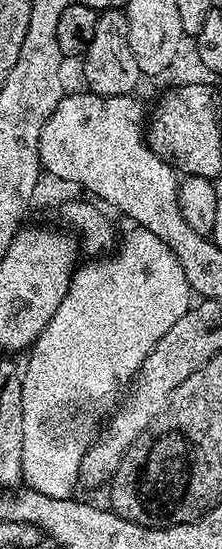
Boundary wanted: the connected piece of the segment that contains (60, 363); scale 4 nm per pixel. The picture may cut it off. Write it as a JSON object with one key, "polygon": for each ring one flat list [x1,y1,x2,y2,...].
{"polygon":[[133,227,133,230,122,241,120,238,115,251,102,256,100,259,90,261,93,261,90,265,82,264,74,272,73,278,69,281,69,286,67,287,67,295,63,295,63,303,59,303,59,311,55,311,55,315,47,323,47,327,43,327,43,331,28,350,29,362,26,363,25,367,23,365,23,372,20,374,23,411,22,482,28,488,39,491,39,495,51,495,51,499,67,499,76,494,75,491,77,487,79,488,80,482,80,463,84,457,85,450,91,444,90,438,81,437,85,433,85,421,81,417,73,417,73,409,89,409,92,405,105,405,120,391,121,385,127,384,128,386,136,377,143,361,147,359,156,344,163,339,163,335,170,331,171,327,179,319,182,319,191,306,191,300,189,300,189,297,191,298,189,280,185,274,184,267,181,266,180,259,177,258,175,251,159,235,155,235,147,229]]}

